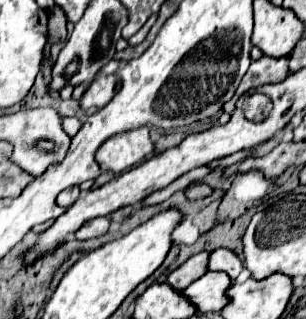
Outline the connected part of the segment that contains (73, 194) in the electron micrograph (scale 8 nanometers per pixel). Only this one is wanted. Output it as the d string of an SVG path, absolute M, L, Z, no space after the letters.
M74 186L63 190L57 197L56 202L62 207L70 207L80 196L79 186Z

